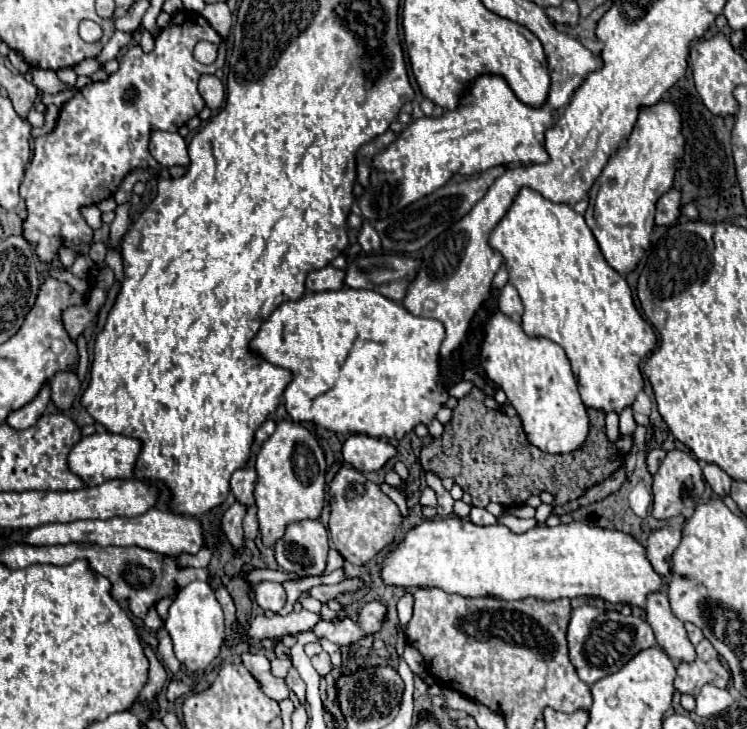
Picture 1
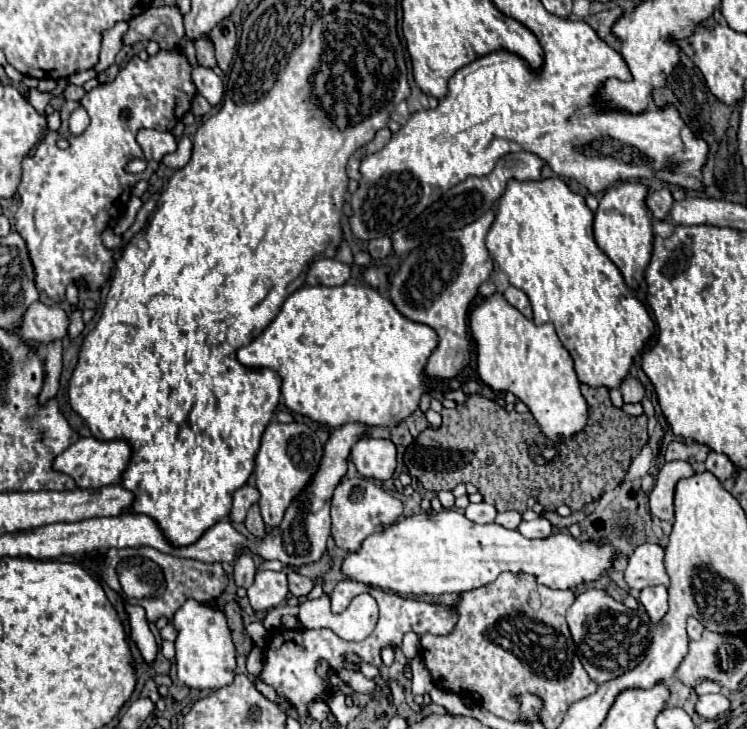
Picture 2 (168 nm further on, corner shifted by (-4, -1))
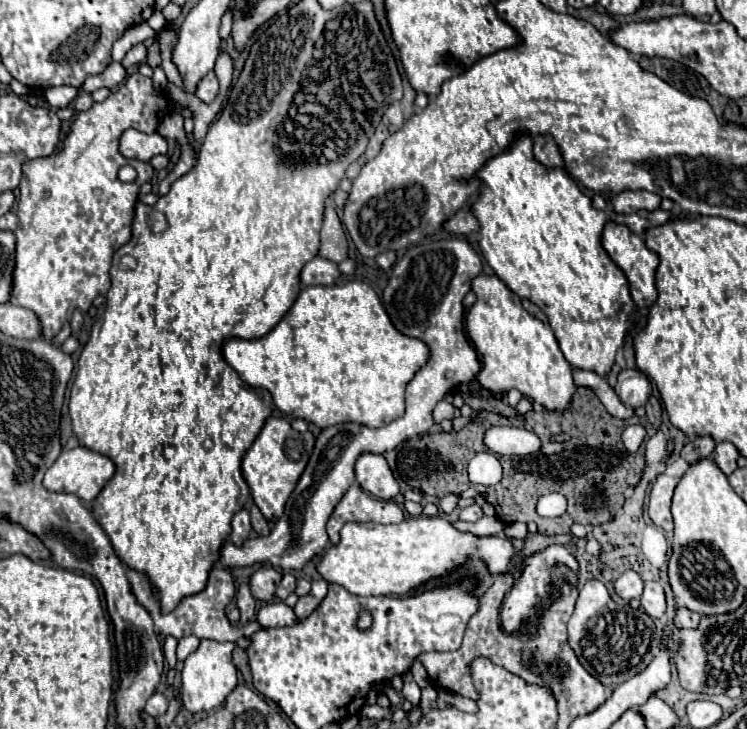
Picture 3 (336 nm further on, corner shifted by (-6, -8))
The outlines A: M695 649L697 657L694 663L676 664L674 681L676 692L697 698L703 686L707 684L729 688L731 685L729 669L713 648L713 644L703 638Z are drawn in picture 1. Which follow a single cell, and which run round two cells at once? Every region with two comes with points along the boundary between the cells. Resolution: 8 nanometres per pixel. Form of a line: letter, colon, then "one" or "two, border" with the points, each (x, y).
A: one

